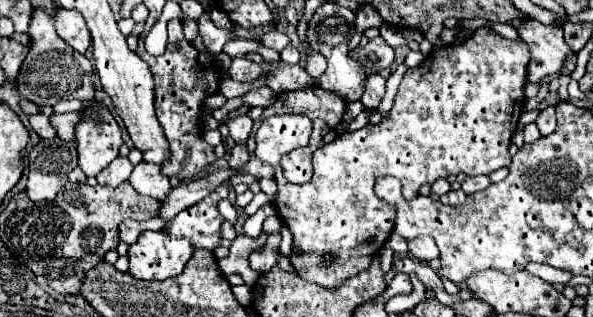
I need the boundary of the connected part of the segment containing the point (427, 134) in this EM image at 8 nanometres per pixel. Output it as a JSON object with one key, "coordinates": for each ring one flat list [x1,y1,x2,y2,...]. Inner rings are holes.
{"coordinates":[[482,27,474,31,462,45,448,45,434,49,430,57,416,69,408,69,394,107,388,119,380,125,368,125,360,131,344,133,332,143,314,151,314,175,306,185,292,185,284,179,280,157,288,151,305,147,312,132,310,119,303,114,274,115,262,121,256,133,256,157,270,163,276,171,278,195,274,205,282,221,290,227,294,243,302,247,302,255,292,255,290,261,298,269,298,275,310,283,324,287,338,287,344,279,366,269,394,229,394,205,378,199,374,195,374,183,382,175,392,175,402,183,404,199,414,199,424,183,434,183,448,175,490,175,500,167,508,167,512,157,508,153,510,139,516,131,518,117,524,107,524,85,526,67,530,61,530,51,524,41,510,41,502,35],[332,253,334,263,324,269,322,255]]}

